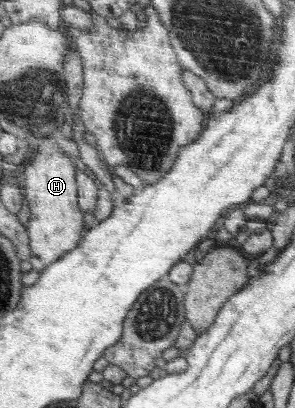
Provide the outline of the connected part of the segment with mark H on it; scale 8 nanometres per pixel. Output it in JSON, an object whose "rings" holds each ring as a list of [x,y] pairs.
{"rings":[[[50,137],[40,140],[39,149],[33,152],[25,163],[24,177],[27,181],[24,190],[32,212],[32,217],[27,226],[32,238],[32,257],[30,262],[33,264],[33,269],[38,270],[41,274],[52,264],[63,259],[68,252],[79,247],[87,232],[85,230],[85,211],[80,205],[78,170],[81,167],[82,165],[79,161],[65,156],[63,148],[55,140],[51,140]]]}

